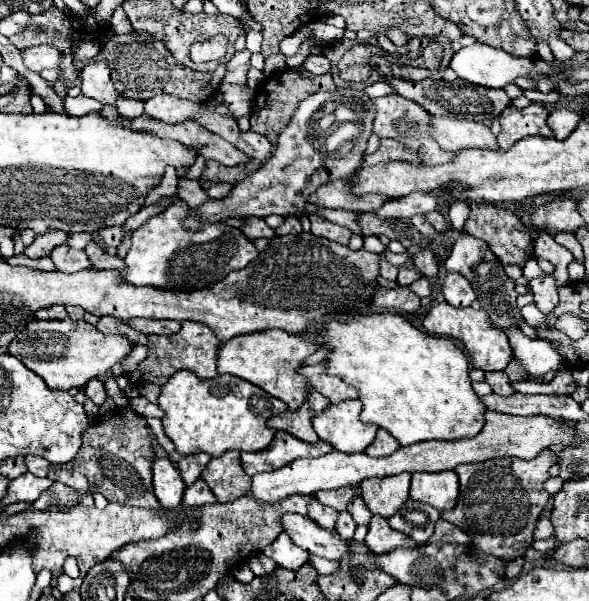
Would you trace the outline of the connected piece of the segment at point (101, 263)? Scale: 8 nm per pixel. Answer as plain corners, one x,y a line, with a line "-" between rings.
89,241
86,246
87,257
89,257
93,269
117,269
117,271
125,269
125,261
119,259
119,257
115,257
115,255
105,253
105,249
99,247
99,243

